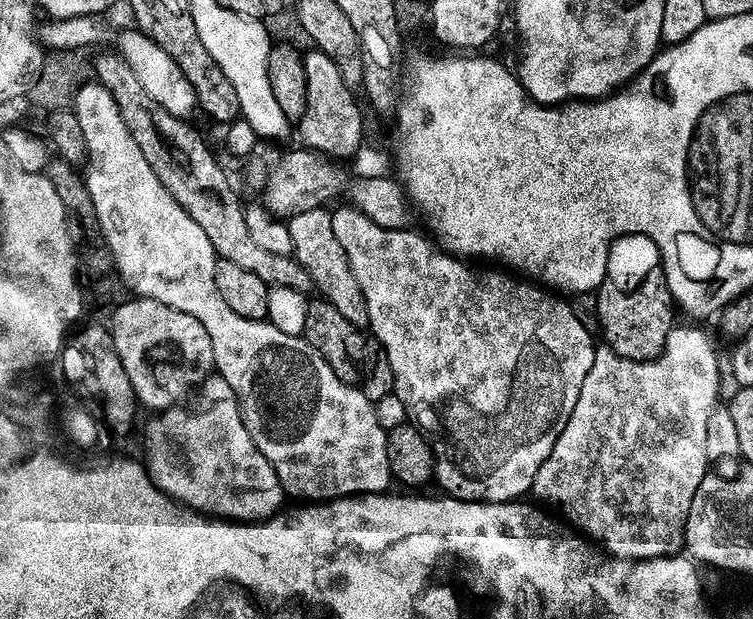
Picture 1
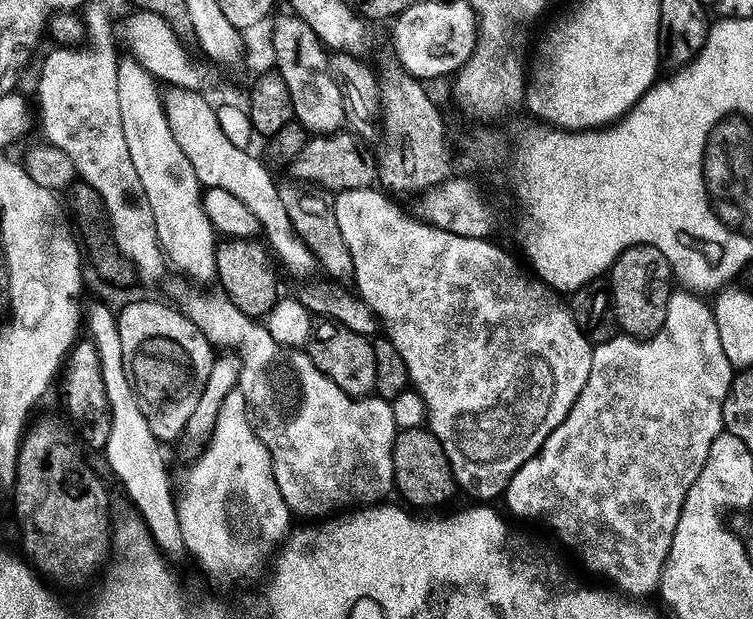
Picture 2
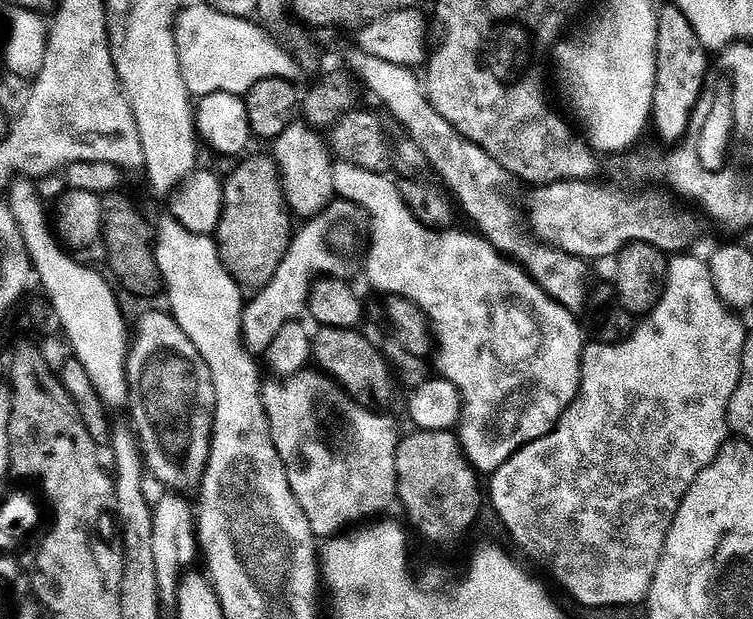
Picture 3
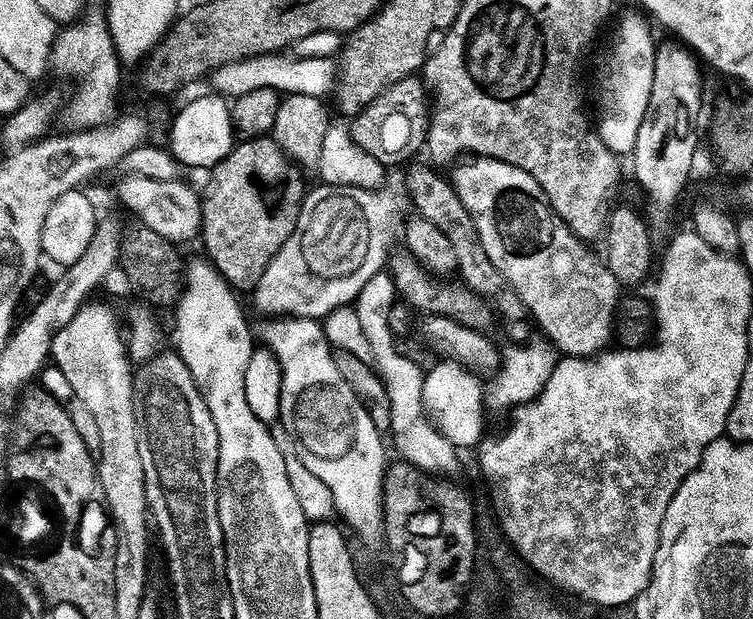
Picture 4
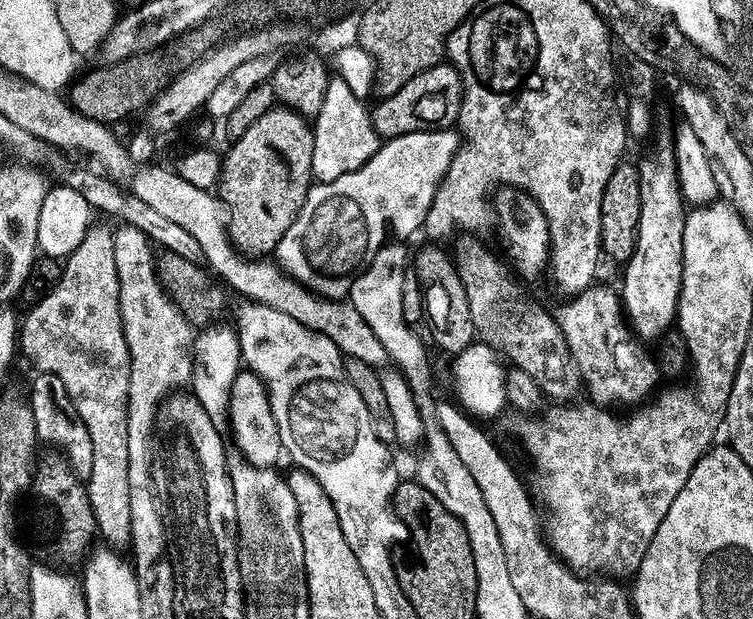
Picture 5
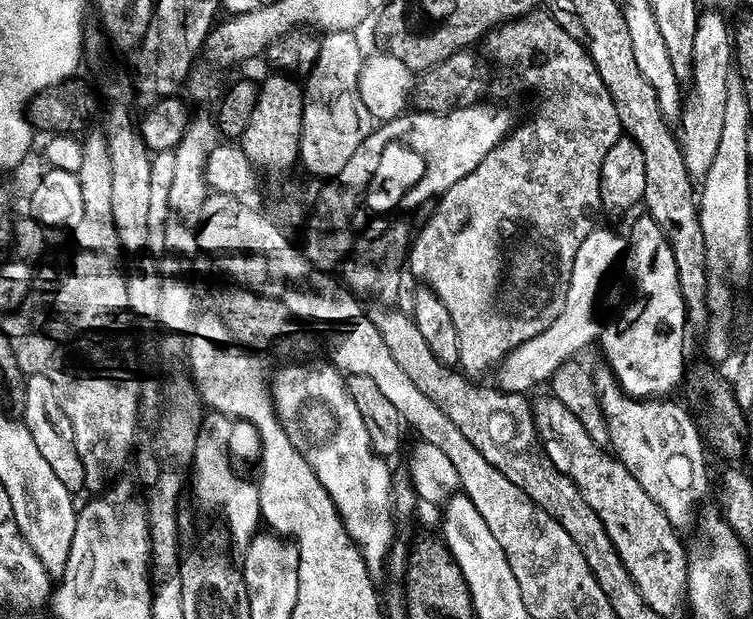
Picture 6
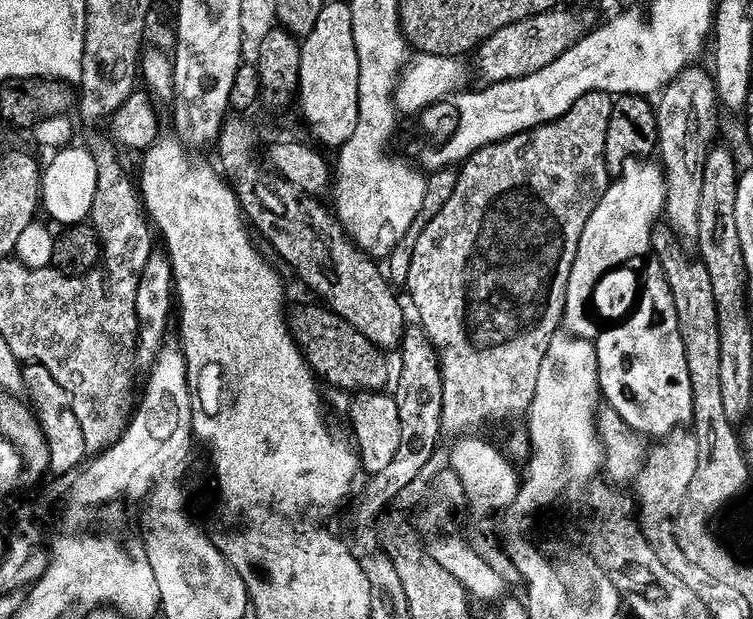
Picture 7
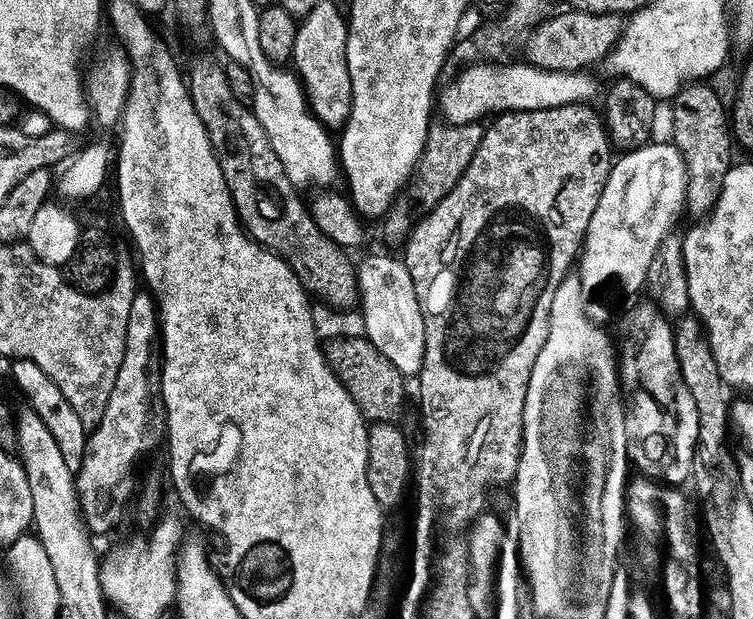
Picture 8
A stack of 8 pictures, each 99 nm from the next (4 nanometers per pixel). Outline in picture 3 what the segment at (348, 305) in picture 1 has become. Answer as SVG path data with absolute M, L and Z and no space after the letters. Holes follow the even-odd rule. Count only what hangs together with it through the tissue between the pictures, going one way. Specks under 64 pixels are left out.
M293 119L270 141L270 155L280 175L280 189L285 205L300 218L320 214L334 199L332 190L333 157L326 140L317 129L304 123L303 119Z

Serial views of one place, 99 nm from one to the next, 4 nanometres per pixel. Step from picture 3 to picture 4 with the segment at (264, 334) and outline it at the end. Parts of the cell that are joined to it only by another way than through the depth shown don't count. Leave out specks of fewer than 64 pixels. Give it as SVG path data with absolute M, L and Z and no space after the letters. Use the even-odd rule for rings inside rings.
M321 183L305 193L294 232L270 260L252 291L262 316L322 320L337 307L355 301L366 282L385 267L388 248L404 218L405 195L401 189L399 192L388 187L371 189Z

